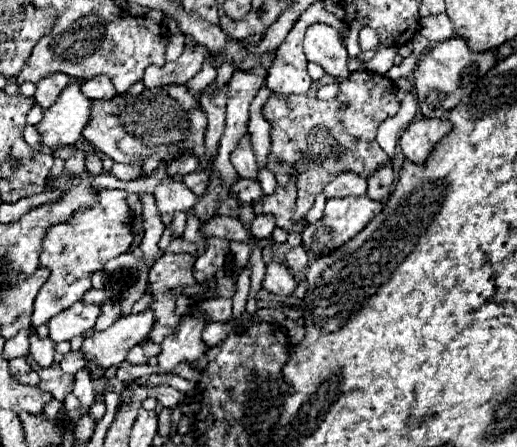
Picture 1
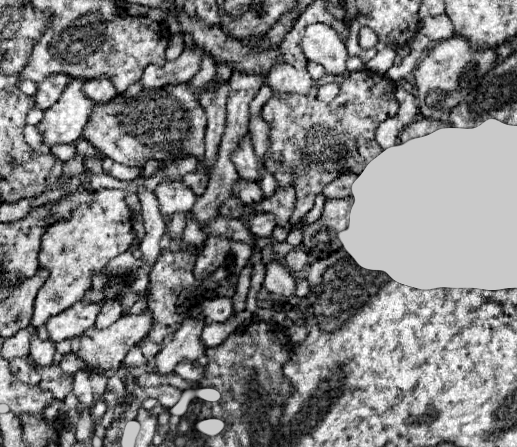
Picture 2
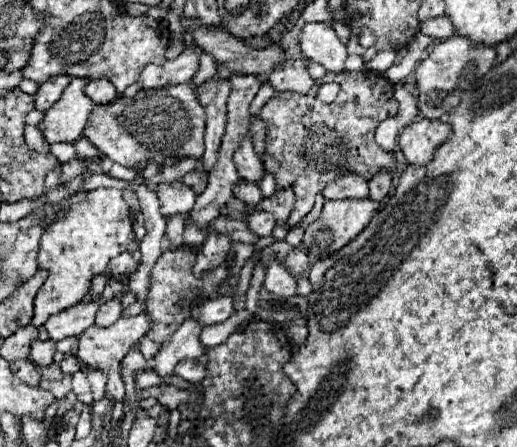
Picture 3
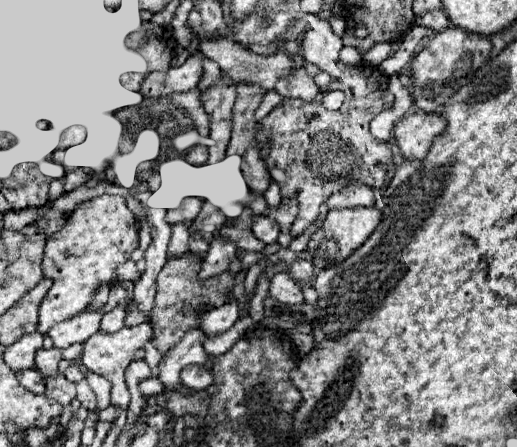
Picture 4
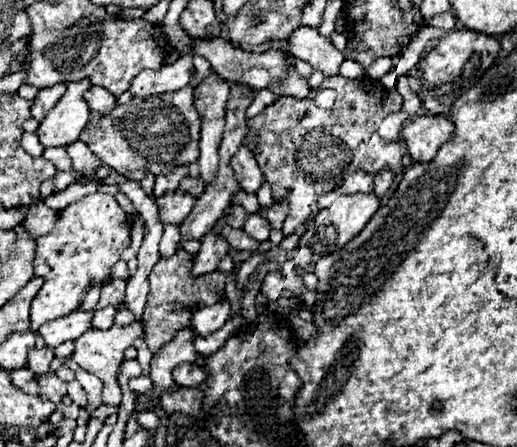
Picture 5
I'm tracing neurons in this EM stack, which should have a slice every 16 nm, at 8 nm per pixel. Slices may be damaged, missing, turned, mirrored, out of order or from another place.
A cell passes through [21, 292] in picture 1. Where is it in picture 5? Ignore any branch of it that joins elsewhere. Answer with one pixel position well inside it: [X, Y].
[15, 316]

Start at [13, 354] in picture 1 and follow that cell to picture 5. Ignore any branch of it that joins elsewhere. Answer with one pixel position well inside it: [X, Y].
[12, 354]

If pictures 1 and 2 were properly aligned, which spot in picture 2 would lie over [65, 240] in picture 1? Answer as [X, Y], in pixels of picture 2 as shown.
[65, 240]

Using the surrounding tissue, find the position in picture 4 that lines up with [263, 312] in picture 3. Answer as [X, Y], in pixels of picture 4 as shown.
[268, 320]

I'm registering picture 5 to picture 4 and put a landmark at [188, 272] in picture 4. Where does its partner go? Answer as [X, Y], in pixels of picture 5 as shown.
[180, 270]

